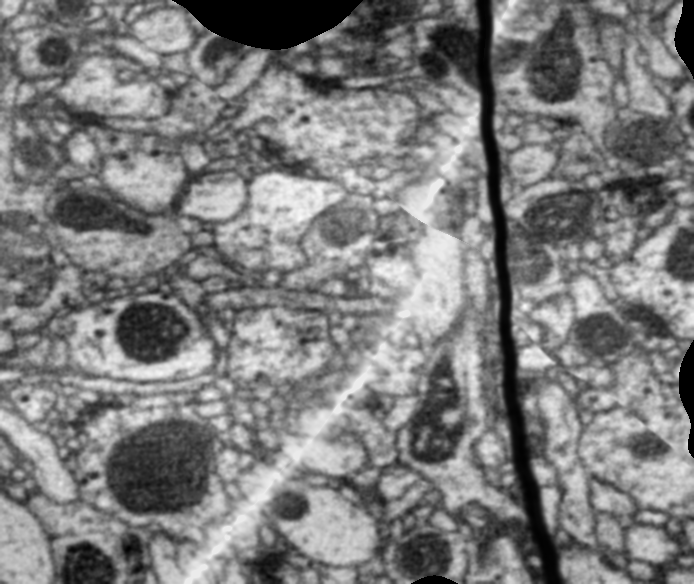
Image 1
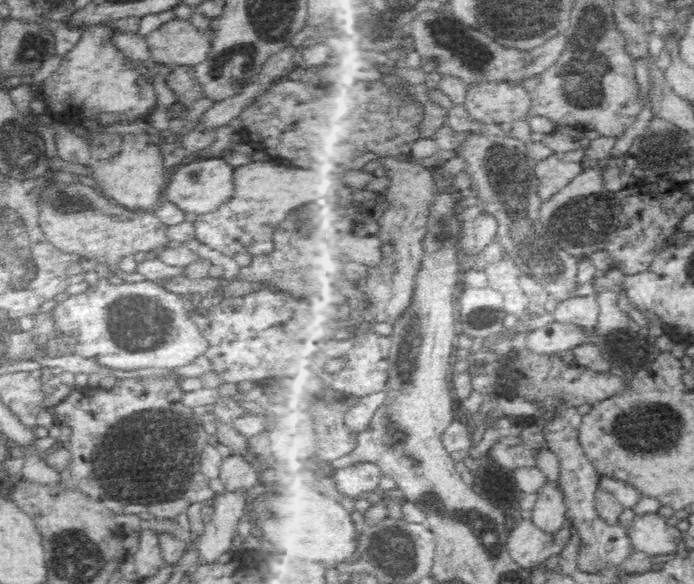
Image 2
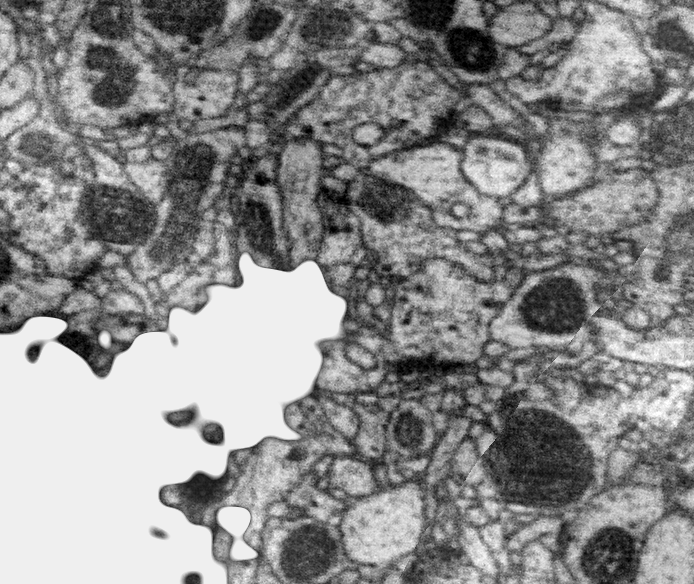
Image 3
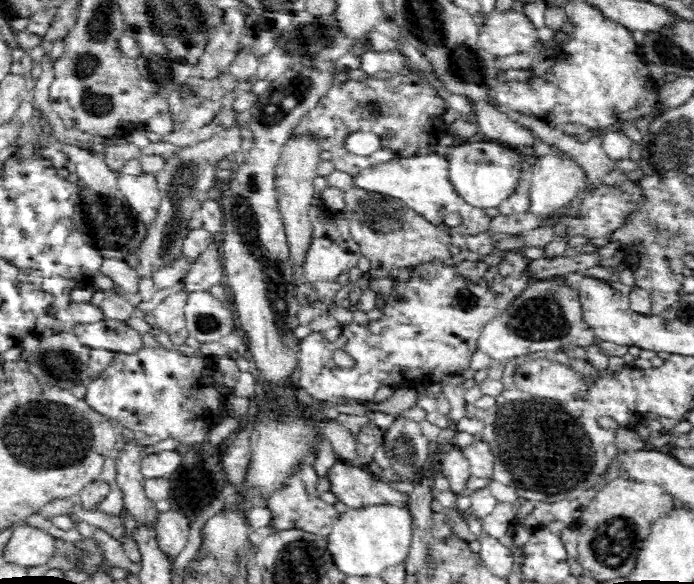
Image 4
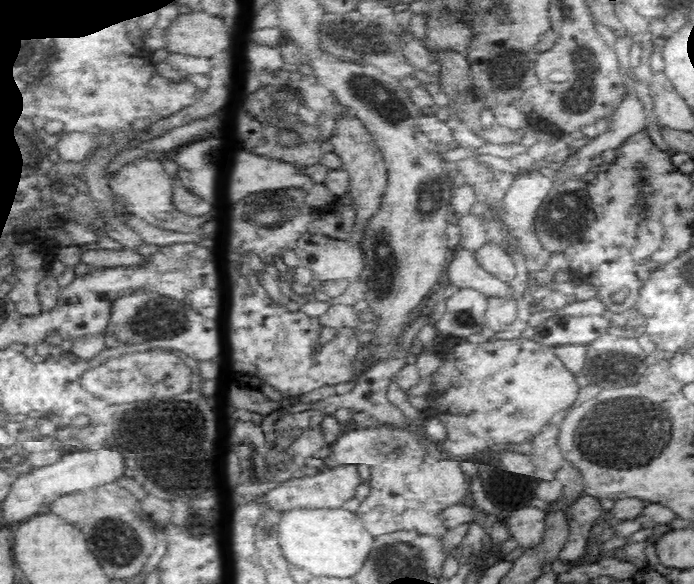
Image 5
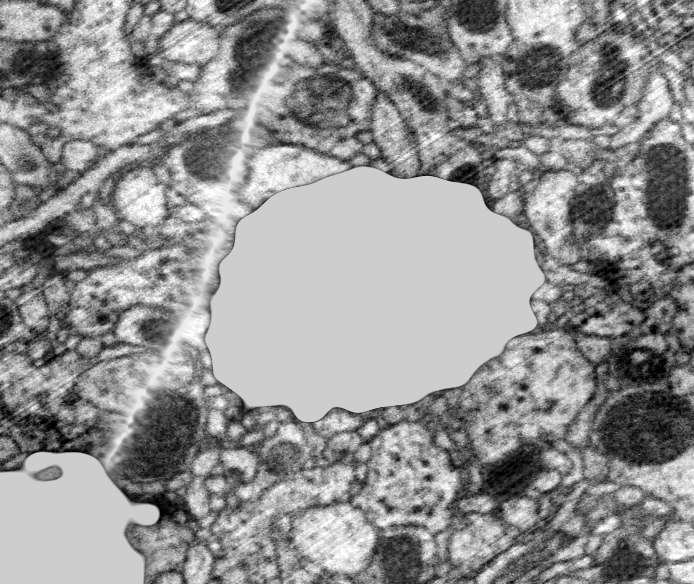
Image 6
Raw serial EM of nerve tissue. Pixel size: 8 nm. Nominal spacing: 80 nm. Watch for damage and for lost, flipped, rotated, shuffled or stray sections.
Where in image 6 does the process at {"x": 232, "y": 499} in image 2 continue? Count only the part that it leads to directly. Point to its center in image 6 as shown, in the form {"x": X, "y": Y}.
{"x": 197, "y": 569}

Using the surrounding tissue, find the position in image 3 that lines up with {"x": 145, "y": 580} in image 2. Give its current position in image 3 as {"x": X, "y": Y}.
{"x": 540, "y": 582}

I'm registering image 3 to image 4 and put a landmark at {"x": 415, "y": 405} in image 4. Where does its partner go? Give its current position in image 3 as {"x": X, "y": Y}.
{"x": 423, "y": 395}

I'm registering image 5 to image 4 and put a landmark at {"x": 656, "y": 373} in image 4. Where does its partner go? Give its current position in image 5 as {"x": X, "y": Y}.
{"x": 29, "y": 372}

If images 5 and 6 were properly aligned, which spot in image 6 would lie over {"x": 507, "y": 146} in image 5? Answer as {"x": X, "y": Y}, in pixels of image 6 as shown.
{"x": 535, "y": 141}

